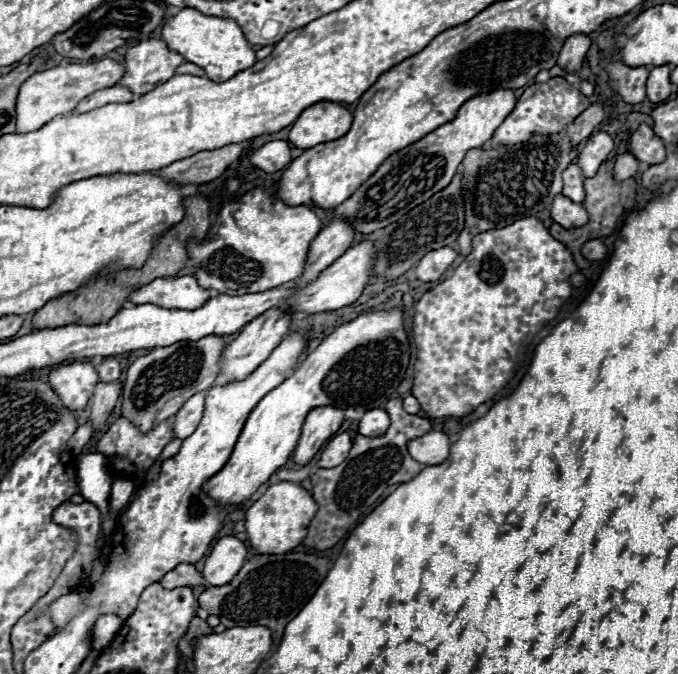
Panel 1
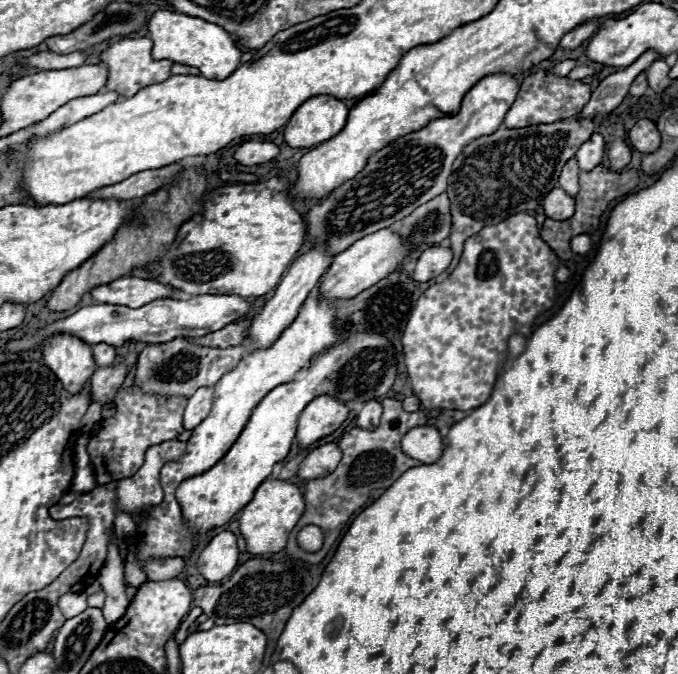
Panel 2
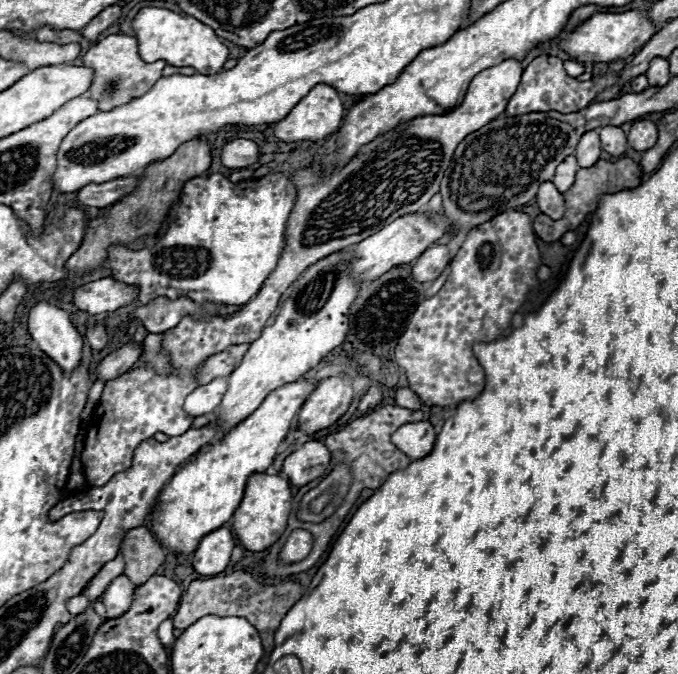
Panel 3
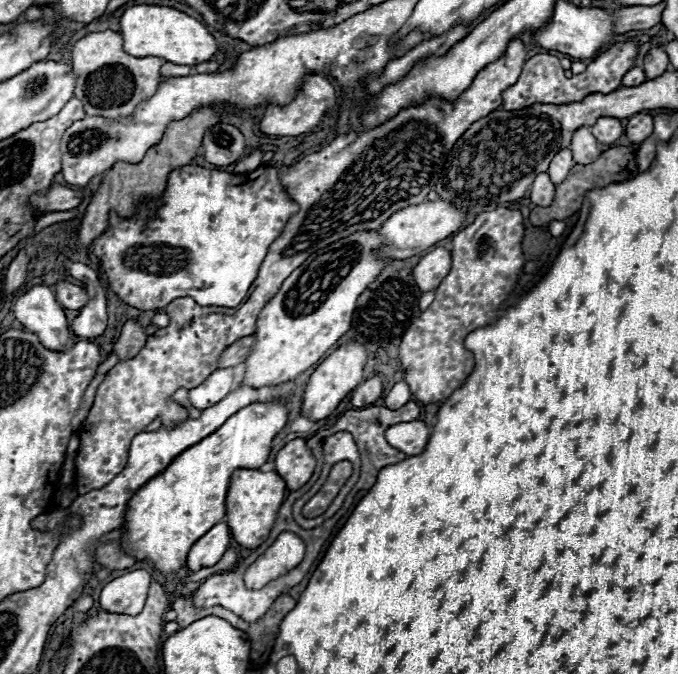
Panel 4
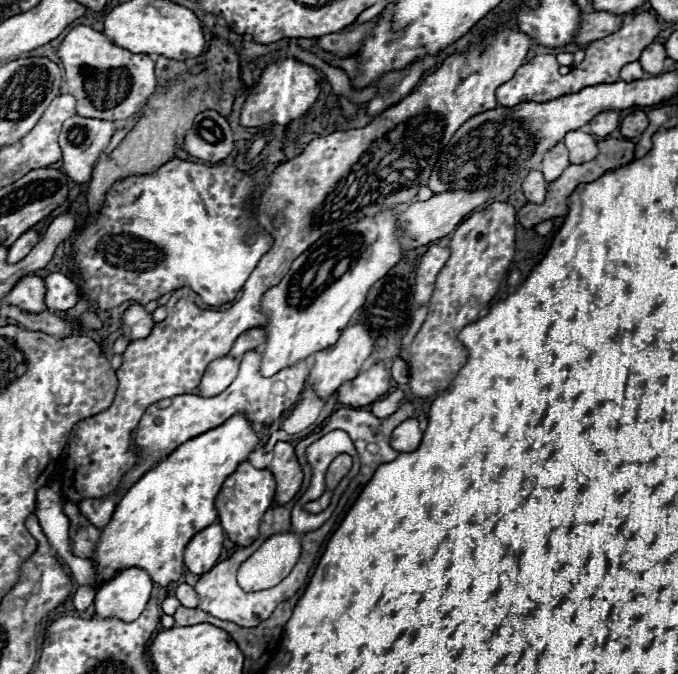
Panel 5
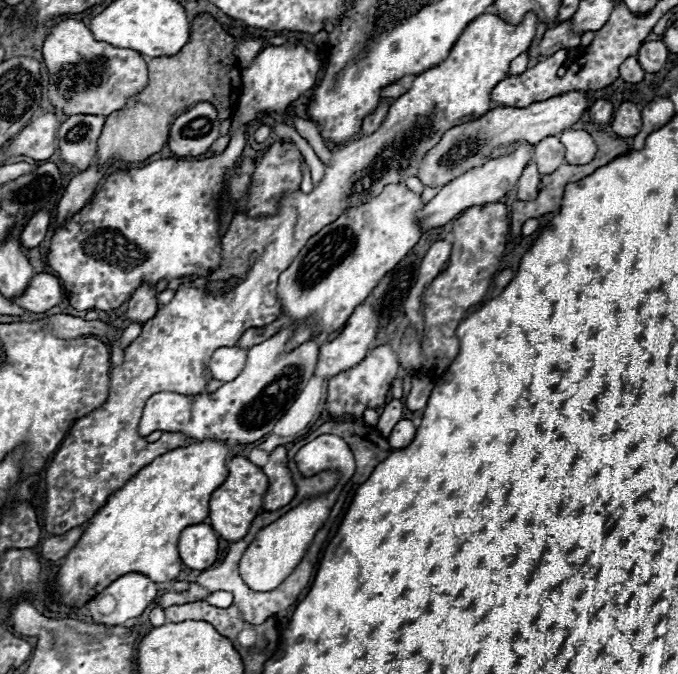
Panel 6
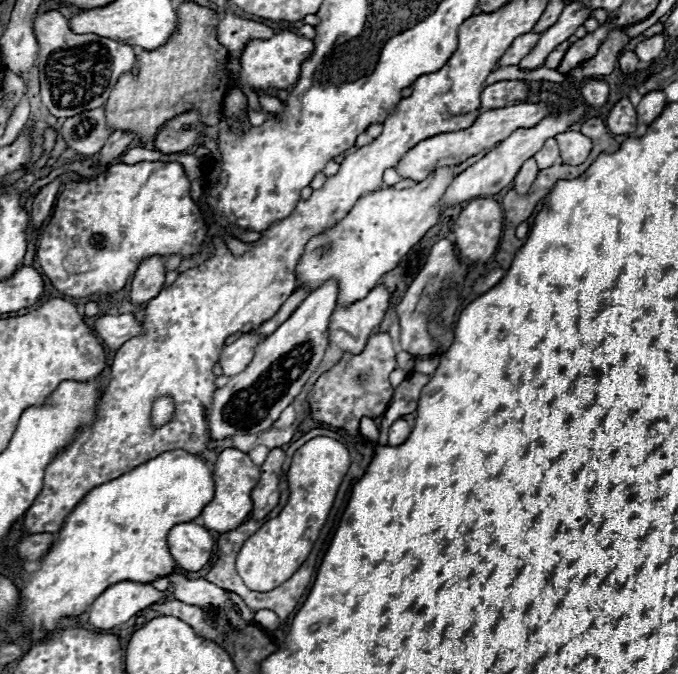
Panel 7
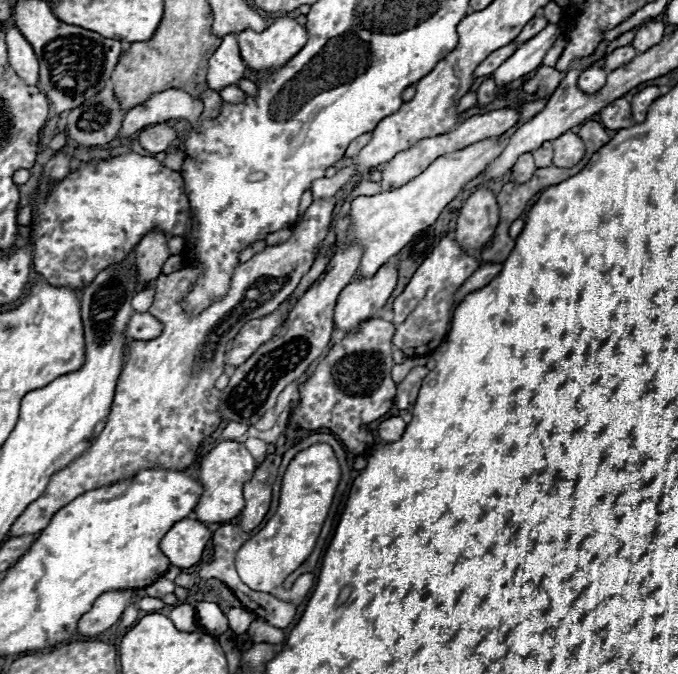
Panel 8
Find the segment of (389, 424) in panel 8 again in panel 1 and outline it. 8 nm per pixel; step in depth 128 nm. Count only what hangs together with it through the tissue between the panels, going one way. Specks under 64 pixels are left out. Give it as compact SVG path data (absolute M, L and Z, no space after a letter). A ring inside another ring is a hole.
M430 430L424 436L418 436L408 442L408 452L414 460L418 460L424 466L440 464L448 458L450 452L450 440L440 430Z

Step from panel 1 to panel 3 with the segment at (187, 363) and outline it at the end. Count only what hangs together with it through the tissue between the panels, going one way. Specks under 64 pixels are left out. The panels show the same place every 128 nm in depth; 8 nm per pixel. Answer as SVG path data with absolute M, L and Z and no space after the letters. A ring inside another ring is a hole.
M148 334L146 340L142 342L142 360L152 364L158 372L170 372L170 362L168 356L160 348L160 334ZM234 344L224 352L210 356L198 372L198 382L208 384L208 380L214 380L216 376L230 376L232 370L240 364L246 350L248 350L248 344Z

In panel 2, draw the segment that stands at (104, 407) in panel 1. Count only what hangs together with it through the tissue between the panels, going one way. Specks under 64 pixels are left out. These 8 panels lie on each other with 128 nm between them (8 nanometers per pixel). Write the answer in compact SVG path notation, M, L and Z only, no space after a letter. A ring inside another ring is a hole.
M112 364L112 366L104 366L104 368L96 368L92 374L92 382L90 382L90 394L94 402L100 404L108 404L112 402L112 396L116 394L116 388L122 386L124 378L126 378L126 364Z

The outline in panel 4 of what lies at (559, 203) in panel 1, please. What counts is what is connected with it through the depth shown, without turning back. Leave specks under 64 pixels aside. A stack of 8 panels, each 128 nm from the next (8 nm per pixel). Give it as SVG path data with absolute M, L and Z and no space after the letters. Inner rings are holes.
M542 172L534 178L530 186L530 200L534 204L552 204L552 192L554 192L554 184L550 182L548 174Z

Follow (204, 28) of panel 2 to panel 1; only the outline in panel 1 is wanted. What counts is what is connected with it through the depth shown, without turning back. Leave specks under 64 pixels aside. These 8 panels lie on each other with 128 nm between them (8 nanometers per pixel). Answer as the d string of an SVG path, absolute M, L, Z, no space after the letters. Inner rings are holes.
M184 8L178 14L164 20L162 40L170 50L182 54L186 62L200 66L212 82L224 82L232 78L236 72L242 72L244 68L250 68L256 62L250 42L244 38L242 30L234 20L204 16L192 8Z

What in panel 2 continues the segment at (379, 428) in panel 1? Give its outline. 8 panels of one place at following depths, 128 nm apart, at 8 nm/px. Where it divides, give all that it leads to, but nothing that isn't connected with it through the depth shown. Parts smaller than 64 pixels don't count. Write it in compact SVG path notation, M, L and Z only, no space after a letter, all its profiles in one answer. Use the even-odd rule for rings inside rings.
M376 400L366 402L358 414L358 426L360 428L374 428L380 422L380 412L382 412L380 402L376 402Z

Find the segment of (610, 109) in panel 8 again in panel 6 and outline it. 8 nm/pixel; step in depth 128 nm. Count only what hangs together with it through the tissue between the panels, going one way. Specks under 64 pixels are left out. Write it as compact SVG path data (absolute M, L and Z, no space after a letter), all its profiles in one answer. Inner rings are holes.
M622 102L620 108L614 112L612 130L614 130L618 136L622 136L622 138L636 136L636 132L640 132L640 124L642 124L640 110L638 110L638 106L632 104L632 102Z

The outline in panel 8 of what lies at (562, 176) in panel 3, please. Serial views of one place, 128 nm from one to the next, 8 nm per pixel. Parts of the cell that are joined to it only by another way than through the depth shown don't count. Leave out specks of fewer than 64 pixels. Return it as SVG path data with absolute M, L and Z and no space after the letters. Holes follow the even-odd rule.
M544 142L540 148L536 148L532 152L532 156L534 156L534 162L538 168L550 166L552 164L552 142Z

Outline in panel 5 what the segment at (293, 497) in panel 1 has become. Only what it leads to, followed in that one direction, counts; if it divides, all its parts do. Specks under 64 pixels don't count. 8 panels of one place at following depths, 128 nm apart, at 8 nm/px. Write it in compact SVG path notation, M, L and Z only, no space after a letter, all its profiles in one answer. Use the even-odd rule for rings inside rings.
M242 462L236 468L236 472L226 478L226 482L222 484L222 488L214 500L214 506L216 506L218 522L220 522L222 530L234 544L248 546L258 536L260 518L272 506L274 490L276 490L276 482L274 482L274 476L270 474L270 470L256 470L250 462Z

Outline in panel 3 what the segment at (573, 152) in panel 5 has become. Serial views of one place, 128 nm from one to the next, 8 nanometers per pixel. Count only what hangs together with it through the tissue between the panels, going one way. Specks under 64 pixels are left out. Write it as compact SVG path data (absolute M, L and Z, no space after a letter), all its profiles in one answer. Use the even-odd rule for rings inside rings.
M596 130L586 132L574 150L574 156L582 168L590 168L592 164L596 164L596 160L600 160L600 154L602 154L602 148L600 148Z

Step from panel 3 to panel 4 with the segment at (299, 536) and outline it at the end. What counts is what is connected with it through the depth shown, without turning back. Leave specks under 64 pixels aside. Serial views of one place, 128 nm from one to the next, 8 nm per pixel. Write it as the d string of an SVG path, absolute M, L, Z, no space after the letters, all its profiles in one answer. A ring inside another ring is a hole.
M280 534L274 544L246 568L244 586L250 590L260 590L278 576L284 576L284 572L290 572L296 564L300 564L304 558L304 548L304 542L296 534Z

